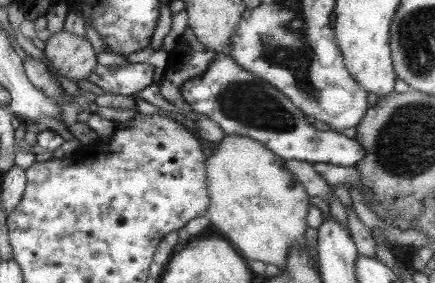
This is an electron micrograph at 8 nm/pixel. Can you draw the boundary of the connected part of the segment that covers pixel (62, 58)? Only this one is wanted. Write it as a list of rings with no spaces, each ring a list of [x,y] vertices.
[[[63,30],[45,39],[44,56],[61,76],[74,81],[84,79],[97,64],[94,48],[88,38]]]

